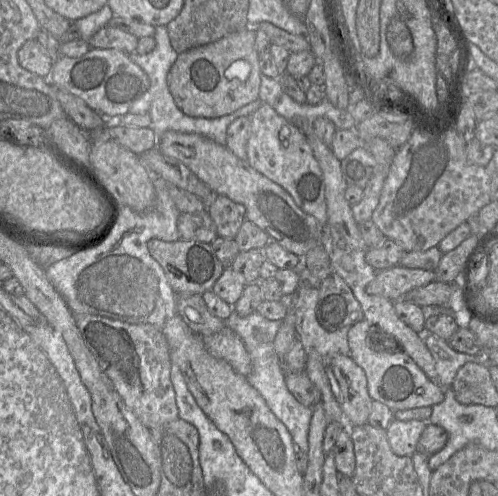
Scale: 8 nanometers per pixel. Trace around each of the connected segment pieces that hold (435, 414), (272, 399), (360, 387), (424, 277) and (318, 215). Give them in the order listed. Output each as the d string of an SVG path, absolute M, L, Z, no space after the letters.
M451 387L444 388L444 400L431 407L432 414L427 423L441 426L448 433L444 448L430 456L429 467L434 471L465 445L476 442L477 434L473 435L468 424L476 419L479 413L476 412L474 404L458 402Z
M233 311L224 321L242 339L250 356L252 370L247 376L248 382L261 394L269 409L286 426L296 449L307 454L312 407L306 407L299 403L286 386L285 374L281 370L279 356L274 350L274 339L282 321L269 320L258 311L245 317L241 317Z
M336 355L329 360L342 394L344 422L348 427L366 424L373 399L368 392L365 371L350 355Z
M396 265L376 271L366 290L371 295L380 295L392 301L402 299L410 290L425 286L436 279L435 271L407 268Z
M262 103L251 115L250 132L246 142L246 161L257 172L288 192L302 211L315 217L326 229L327 212L323 174L308 140L295 123L279 115L266 103Z

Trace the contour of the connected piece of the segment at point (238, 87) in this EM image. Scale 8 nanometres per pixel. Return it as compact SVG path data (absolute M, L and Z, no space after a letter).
M255 28L243 30L178 54L167 75L176 106L190 117L217 118L259 98L261 72L255 47Z

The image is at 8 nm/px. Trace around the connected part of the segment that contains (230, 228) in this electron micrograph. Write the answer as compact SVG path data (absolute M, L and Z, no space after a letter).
M214 195L206 204L206 210L213 220L218 236L234 239L246 220L245 208L226 196Z

